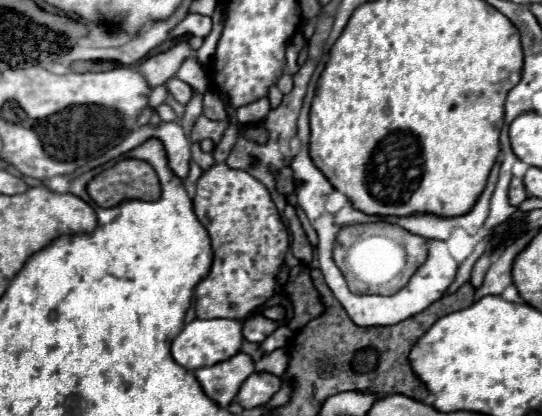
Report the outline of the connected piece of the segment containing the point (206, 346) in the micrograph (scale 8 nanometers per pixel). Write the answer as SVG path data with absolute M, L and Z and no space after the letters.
M192 320L184 326L184 330L174 338L172 342L172 358L184 366L186 370L198 370L204 366L214 366L218 362L224 362L240 352L242 346L242 322L238 320Z

